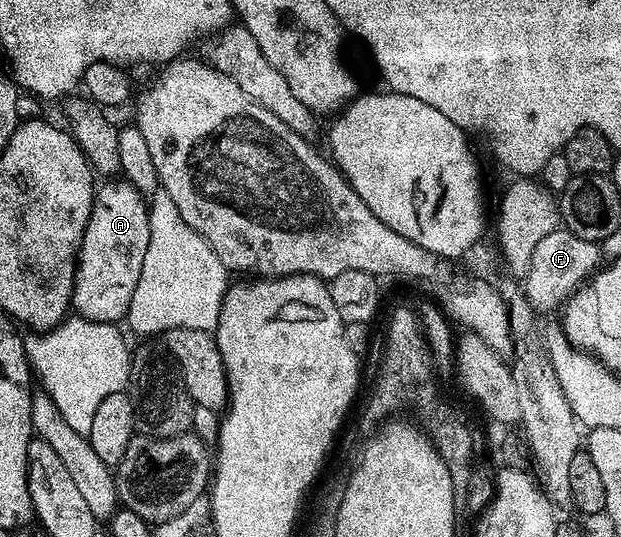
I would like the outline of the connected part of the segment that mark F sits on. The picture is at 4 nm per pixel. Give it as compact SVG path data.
M557 227L533 250L533 258L529 258L527 275L522 277L523 292L527 296L536 313L551 312L560 309L576 289L588 281L599 268L601 248L599 244L585 242L585 238L577 238L565 227Z

